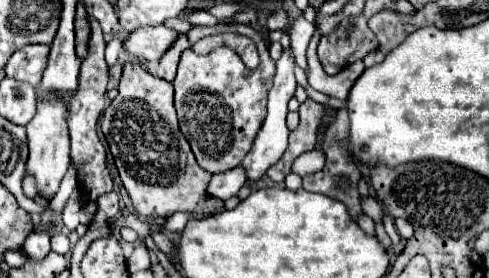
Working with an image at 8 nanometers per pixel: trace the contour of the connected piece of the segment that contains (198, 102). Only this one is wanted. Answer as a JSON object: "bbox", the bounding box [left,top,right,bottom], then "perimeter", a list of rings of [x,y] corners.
{"bbox":[172,24,276,174],"perimeter":[[[242,24],[194,26],[188,32],[188,42],[194,44],[196,40],[204,36],[212,36],[220,32],[238,32],[238,34],[250,36],[260,52],[258,68],[256,70],[246,68],[244,62],[238,58],[238,54],[227,46],[218,47],[206,56],[196,56],[192,48],[188,48],[180,56],[178,74],[172,82],[180,130],[190,142],[198,164],[212,174],[226,172],[242,164],[266,116],[268,92],[270,92],[272,78],[274,78],[274,68],[276,68],[276,62],[268,54],[266,42],[250,26],[242,26]]]}

